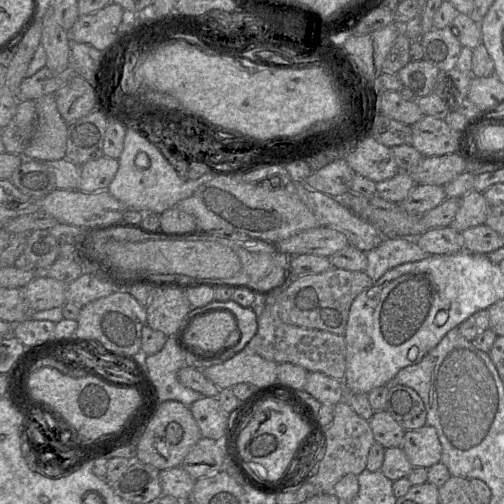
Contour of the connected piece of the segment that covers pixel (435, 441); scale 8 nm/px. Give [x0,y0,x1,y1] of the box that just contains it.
[401,425,442,468]

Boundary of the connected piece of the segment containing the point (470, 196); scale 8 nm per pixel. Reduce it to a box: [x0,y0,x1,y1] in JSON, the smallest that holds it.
[450,190,490,232]

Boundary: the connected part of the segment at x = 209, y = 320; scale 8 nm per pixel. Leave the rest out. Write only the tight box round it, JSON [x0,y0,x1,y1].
[185,312,241,350]

